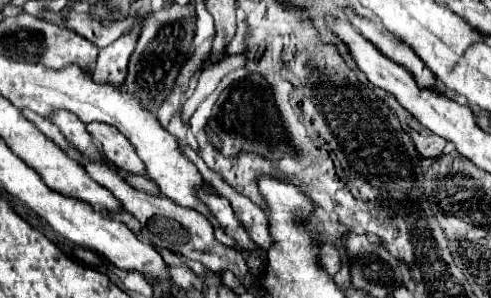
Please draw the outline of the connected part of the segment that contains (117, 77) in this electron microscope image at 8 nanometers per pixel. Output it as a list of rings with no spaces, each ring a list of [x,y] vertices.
[[[139,25],[131,29],[131,33],[119,37],[109,47],[103,47],[99,51],[93,79],[99,83],[111,83],[111,85],[123,85],[127,75],[127,61],[131,57],[131,51],[135,51],[135,41],[139,39]]]

